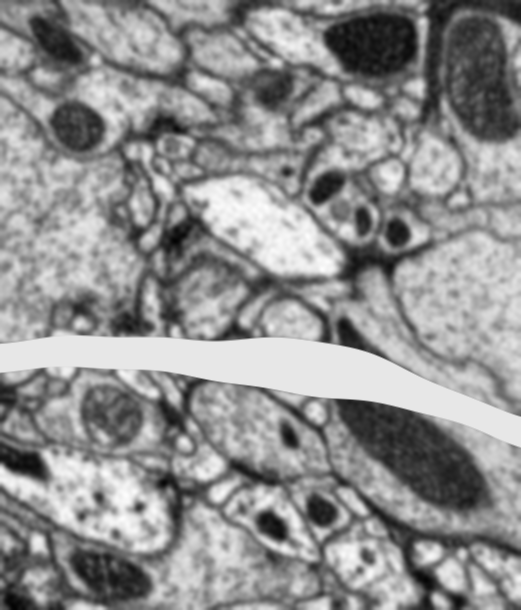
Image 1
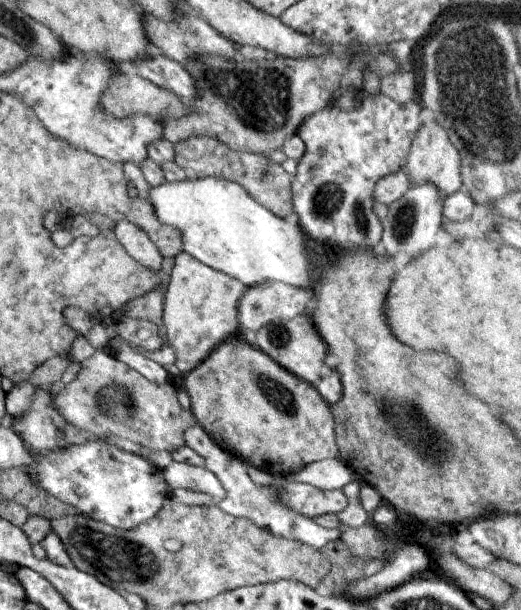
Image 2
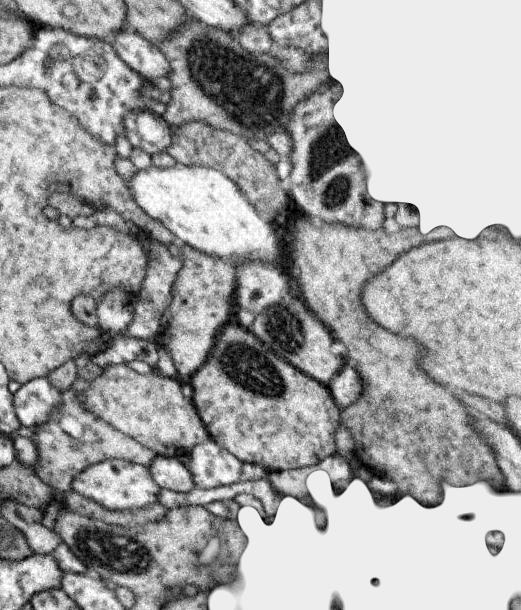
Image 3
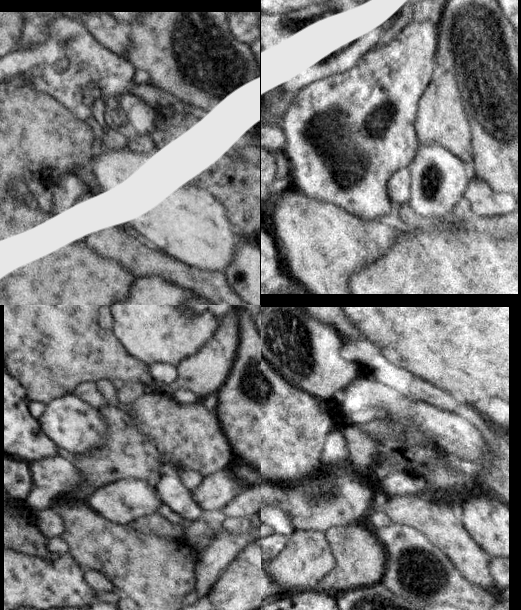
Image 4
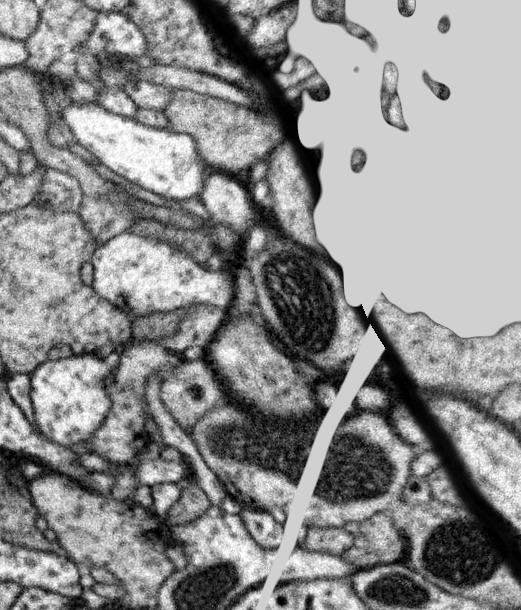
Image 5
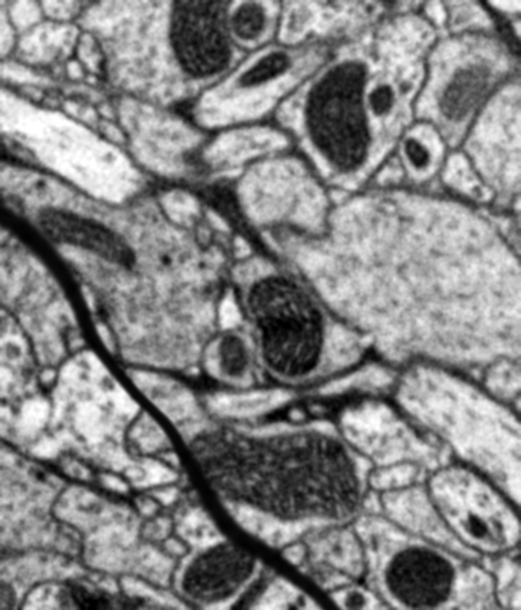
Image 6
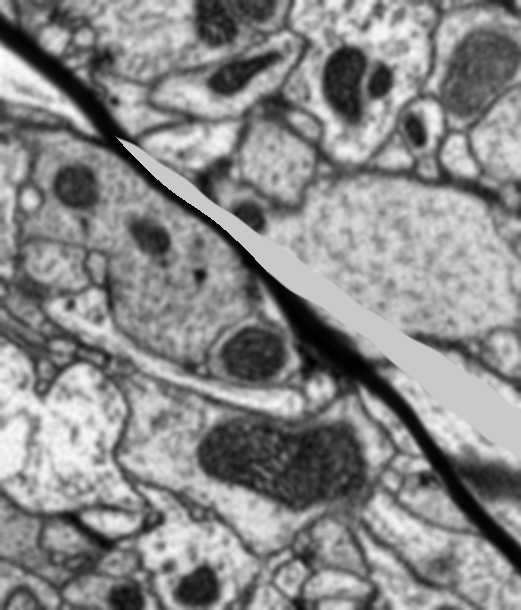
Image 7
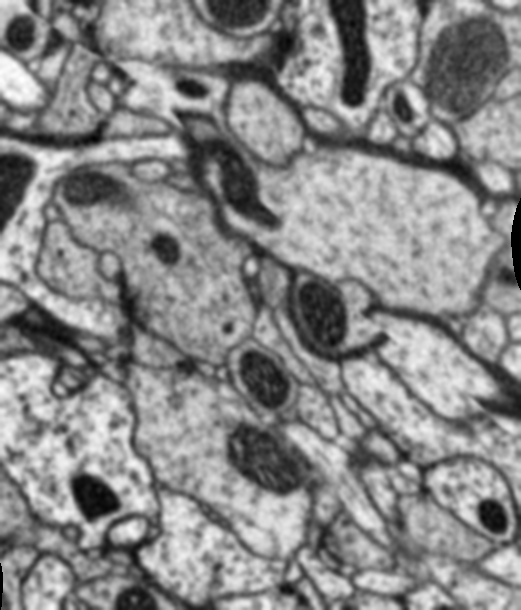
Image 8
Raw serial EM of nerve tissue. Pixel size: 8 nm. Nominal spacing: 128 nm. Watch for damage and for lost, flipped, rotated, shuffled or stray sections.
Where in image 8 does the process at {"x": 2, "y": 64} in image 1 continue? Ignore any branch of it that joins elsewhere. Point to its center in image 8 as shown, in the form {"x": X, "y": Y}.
{"x": 17, "y": 13}

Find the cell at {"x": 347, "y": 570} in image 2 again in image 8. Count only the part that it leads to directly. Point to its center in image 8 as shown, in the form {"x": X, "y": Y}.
{"x": 343, "y": 540}

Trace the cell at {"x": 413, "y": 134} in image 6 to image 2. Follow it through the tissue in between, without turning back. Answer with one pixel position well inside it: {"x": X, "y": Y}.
{"x": 411, "y": 222}

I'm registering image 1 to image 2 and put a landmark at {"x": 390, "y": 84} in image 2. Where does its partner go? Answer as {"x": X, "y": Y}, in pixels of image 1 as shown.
{"x": 392, "y": 64}

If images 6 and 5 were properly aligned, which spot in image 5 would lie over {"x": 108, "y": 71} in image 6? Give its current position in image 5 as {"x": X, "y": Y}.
{"x": 137, "y": 44}

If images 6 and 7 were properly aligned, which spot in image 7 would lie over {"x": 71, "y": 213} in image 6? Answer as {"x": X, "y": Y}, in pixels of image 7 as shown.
{"x": 101, "y": 190}

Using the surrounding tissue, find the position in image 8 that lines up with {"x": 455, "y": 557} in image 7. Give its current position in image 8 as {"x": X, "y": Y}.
{"x": 457, "y": 572}

